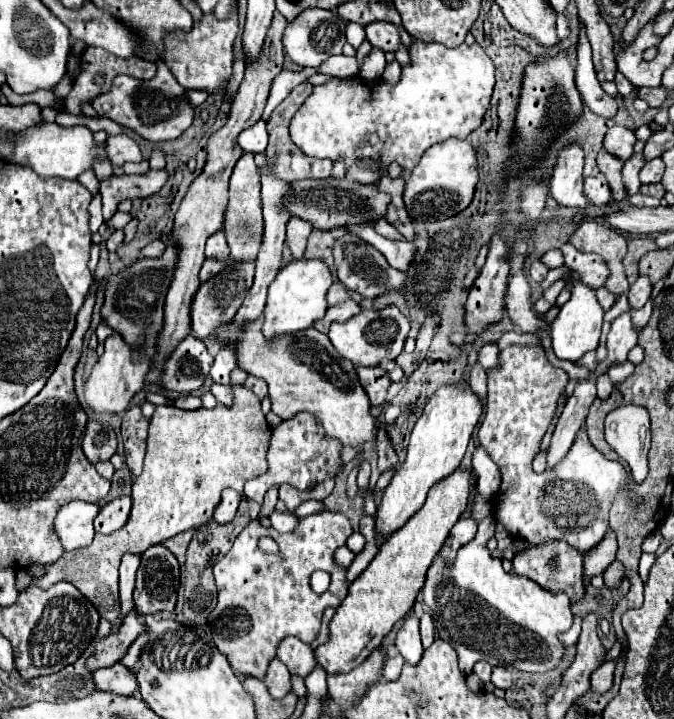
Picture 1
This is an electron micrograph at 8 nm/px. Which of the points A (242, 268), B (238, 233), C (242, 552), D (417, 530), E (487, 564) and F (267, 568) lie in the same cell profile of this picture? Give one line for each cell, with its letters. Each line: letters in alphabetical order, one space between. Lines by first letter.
A
B
C F
D
E

